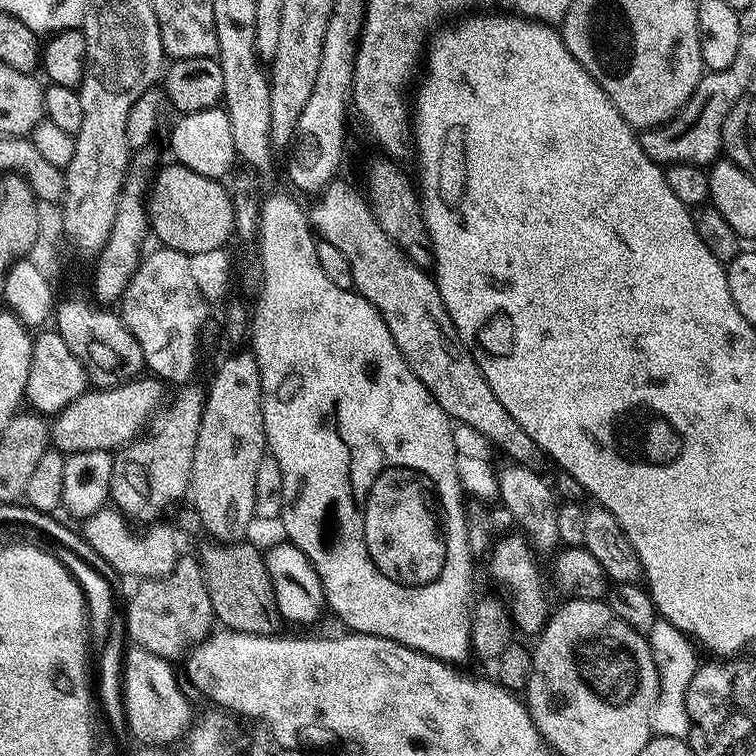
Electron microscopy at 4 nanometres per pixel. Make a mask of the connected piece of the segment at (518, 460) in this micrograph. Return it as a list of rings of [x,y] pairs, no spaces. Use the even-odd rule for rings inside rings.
[[[331,184],[319,193],[320,201],[307,213],[308,222],[320,240],[330,242],[330,246],[338,246],[338,250],[346,254],[352,271],[352,288],[362,298],[366,298],[366,302],[370,302],[370,306],[374,306],[378,314],[382,314],[382,322],[386,322],[386,330],[390,330],[390,338],[394,338],[394,346],[398,346],[408,369],[420,379],[426,390],[430,390],[430,394],[436,399],[438,406],[442,406],[447,416],[455,418],[459,423],[461,420],[466,427],[473,428],[493,440],[509,456],[512,464],[522,464],[533,470],[543,469],[543,464],[546,464],[543,449],[538,446],[538,442],[534,442],[534,438],[530,438],[530,434],[526,434],[526,430],[522,430],[522,426],[518,426],[518,422],[514,422],[506,406],[498,402],[494,390],[490,390],[490,386],[484,381],[476,360],[456,334],[456,328],[452,325],[450,314],[442,302],[442,294],[435,279],[423,267],[416,265],[388,237],[382,226],[378,226],[374,214],[368,208],[367,199],[357,189],[356,193],[348,184]]]

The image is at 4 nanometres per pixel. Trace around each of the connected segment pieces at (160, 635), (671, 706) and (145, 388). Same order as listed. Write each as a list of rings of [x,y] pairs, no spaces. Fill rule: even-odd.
[[[188,554],[181,555],[180,561],[166,574],[157,580],[141,579],[136,593],[128,600],[128,632],[126,636],[133,645],[150,650],[150,654],[158,654],[158,658],[169,662],[183,661],[196,645],[208,639],[214,628],[210,590],[206,586],[204,565]]]
[[[657,617],[651,630],[646,634],[658,674],[657,696],[650,710],[650,728],[653,735],[683,739],[688,732],[688,715],[685,714],[685,692],[700,665],[692,646],[693,641],[679,628],[664,617]]]
[[[134,378],[113,388],[93,389],[70,402],[50,420],[50,444],[57,452],[113,451],[136,438],[158,396],[159,383],[152,378]]]

